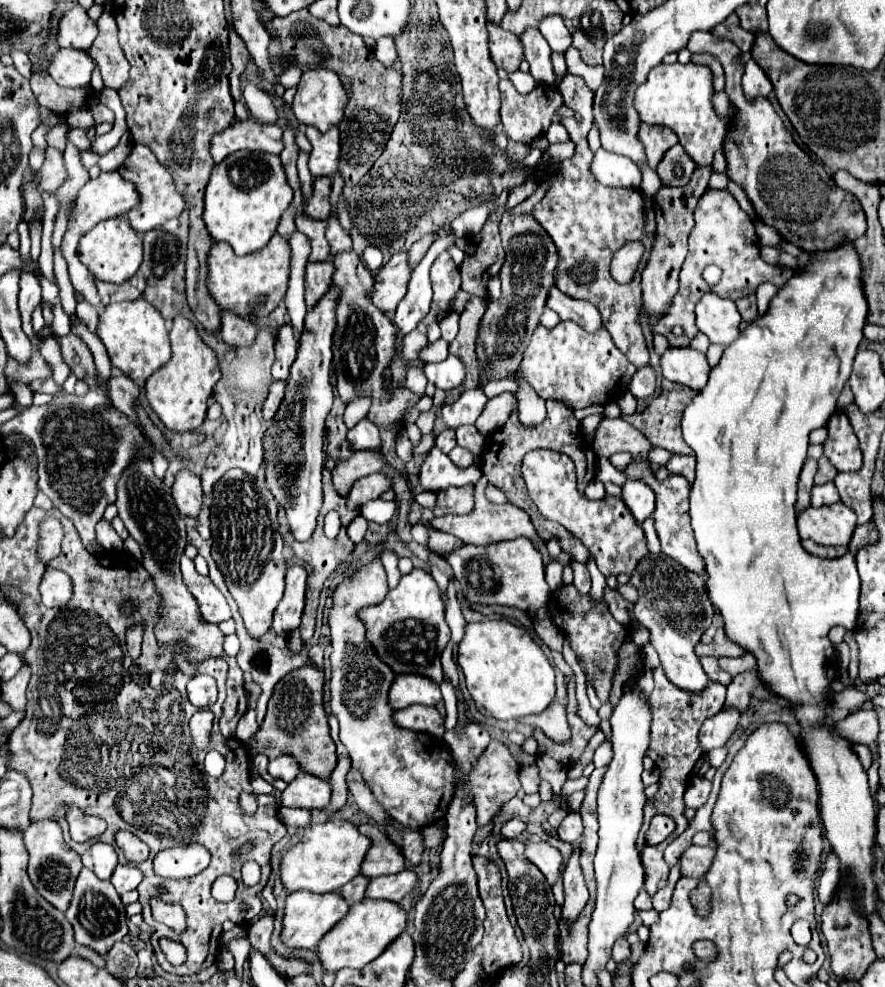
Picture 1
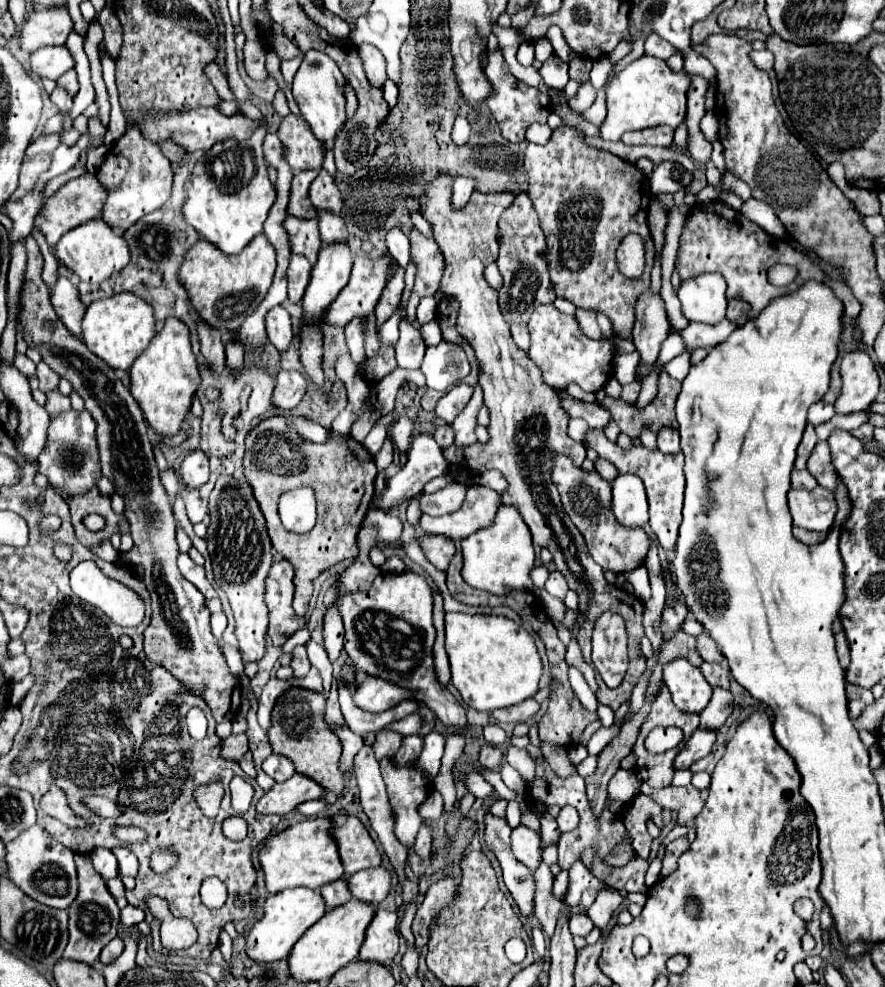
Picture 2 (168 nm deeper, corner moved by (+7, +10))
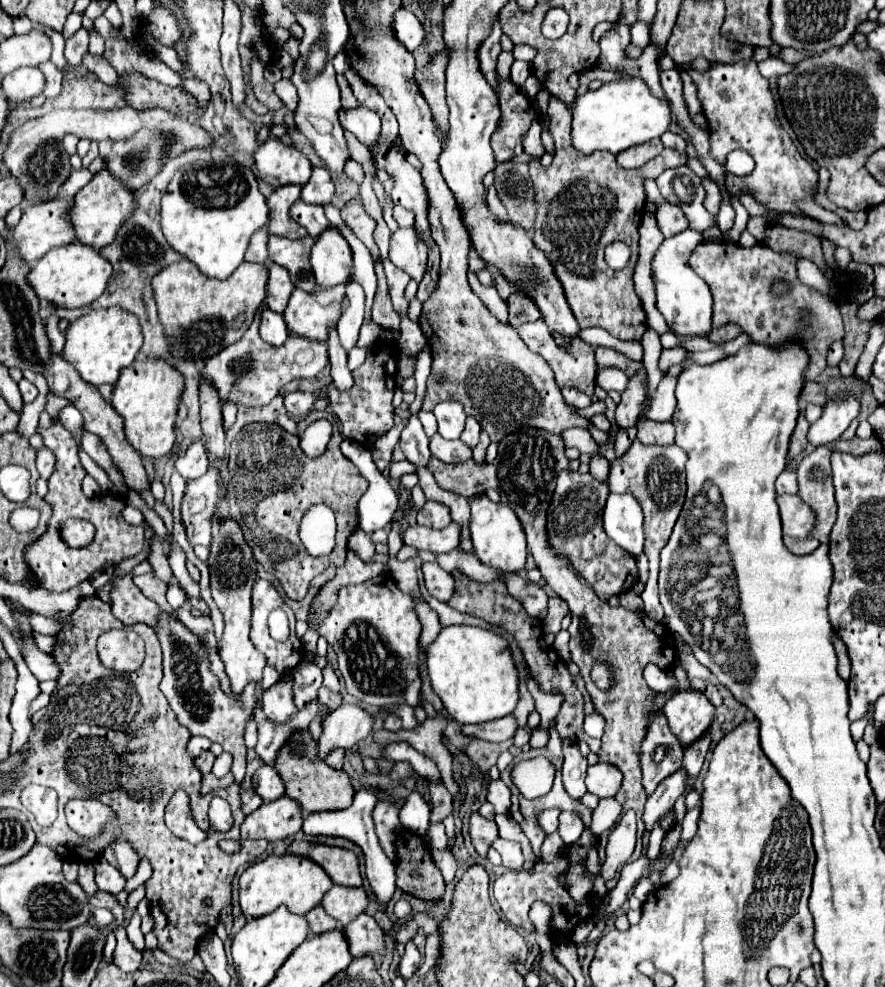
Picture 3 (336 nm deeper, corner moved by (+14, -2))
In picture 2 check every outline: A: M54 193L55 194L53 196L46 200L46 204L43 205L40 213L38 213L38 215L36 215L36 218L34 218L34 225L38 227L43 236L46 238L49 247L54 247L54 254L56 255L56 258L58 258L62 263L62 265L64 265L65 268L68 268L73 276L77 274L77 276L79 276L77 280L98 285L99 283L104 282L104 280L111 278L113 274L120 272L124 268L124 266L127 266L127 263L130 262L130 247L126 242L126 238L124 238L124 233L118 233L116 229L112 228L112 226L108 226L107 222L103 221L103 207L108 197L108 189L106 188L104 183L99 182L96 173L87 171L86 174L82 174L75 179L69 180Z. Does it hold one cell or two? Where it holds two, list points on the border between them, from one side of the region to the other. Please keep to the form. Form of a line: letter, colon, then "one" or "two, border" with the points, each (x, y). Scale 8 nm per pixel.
A: two, border (101, 217), (97, 216), (88, 219), (70, 229), (54, 247)

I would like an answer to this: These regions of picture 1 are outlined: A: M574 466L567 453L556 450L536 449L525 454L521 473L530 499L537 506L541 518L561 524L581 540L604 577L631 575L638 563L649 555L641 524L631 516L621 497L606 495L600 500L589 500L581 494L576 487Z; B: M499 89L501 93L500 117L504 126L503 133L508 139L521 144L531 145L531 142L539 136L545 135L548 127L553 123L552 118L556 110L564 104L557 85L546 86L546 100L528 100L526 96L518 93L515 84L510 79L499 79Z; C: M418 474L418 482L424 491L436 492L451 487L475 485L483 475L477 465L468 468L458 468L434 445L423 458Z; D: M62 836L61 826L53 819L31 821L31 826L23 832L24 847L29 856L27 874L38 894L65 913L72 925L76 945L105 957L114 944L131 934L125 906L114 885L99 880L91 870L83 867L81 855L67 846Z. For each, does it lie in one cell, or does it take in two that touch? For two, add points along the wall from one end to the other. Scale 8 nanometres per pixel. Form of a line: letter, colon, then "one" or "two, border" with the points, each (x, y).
A: one
B: one
C: one
D: two, border (83, 867), (75, 879), (70, 902), (65, 912)

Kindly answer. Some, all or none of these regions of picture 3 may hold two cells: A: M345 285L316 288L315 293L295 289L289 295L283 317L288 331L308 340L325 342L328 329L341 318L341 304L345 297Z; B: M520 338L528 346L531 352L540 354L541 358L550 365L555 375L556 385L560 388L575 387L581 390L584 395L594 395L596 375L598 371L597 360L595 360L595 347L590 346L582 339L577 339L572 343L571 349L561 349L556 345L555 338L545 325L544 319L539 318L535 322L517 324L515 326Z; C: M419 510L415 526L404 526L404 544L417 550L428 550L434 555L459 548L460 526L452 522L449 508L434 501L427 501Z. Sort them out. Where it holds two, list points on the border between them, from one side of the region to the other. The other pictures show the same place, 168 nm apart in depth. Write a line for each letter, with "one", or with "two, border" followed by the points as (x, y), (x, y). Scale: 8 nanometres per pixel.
A: one
B: one
C: two, border (451, 522), (442, 529), (434, 529), (420, 523), (418, 524)

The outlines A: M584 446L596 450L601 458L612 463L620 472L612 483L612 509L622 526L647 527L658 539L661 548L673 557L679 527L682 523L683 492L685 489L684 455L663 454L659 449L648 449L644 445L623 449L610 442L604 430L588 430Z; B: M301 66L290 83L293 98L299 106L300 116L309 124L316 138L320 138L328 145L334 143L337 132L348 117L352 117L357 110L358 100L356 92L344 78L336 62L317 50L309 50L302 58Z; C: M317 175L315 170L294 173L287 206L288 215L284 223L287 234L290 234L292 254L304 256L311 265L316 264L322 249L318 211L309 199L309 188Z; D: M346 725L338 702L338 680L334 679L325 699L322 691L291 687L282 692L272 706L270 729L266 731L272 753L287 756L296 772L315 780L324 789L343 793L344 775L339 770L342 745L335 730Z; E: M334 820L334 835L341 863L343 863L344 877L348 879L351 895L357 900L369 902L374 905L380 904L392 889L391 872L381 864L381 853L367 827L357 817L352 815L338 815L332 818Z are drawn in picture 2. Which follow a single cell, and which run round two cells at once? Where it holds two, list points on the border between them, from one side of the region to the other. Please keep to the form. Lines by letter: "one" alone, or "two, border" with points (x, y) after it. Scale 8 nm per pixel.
A: two, border (620, 473), (634, 473), (642, 482), (647, 498), (648, 526)
B: two, border (346, 80), (343, 85), (343, 98), (345, 100), (345, 113), (348, 116)
C: two, border (288, 215), (305, 218), (316, 217)
D: two, border (326, 699), (323, 707), (323, 720), (333, 728)
E: two, border (380, 865), (366, 867), (346, 877)

